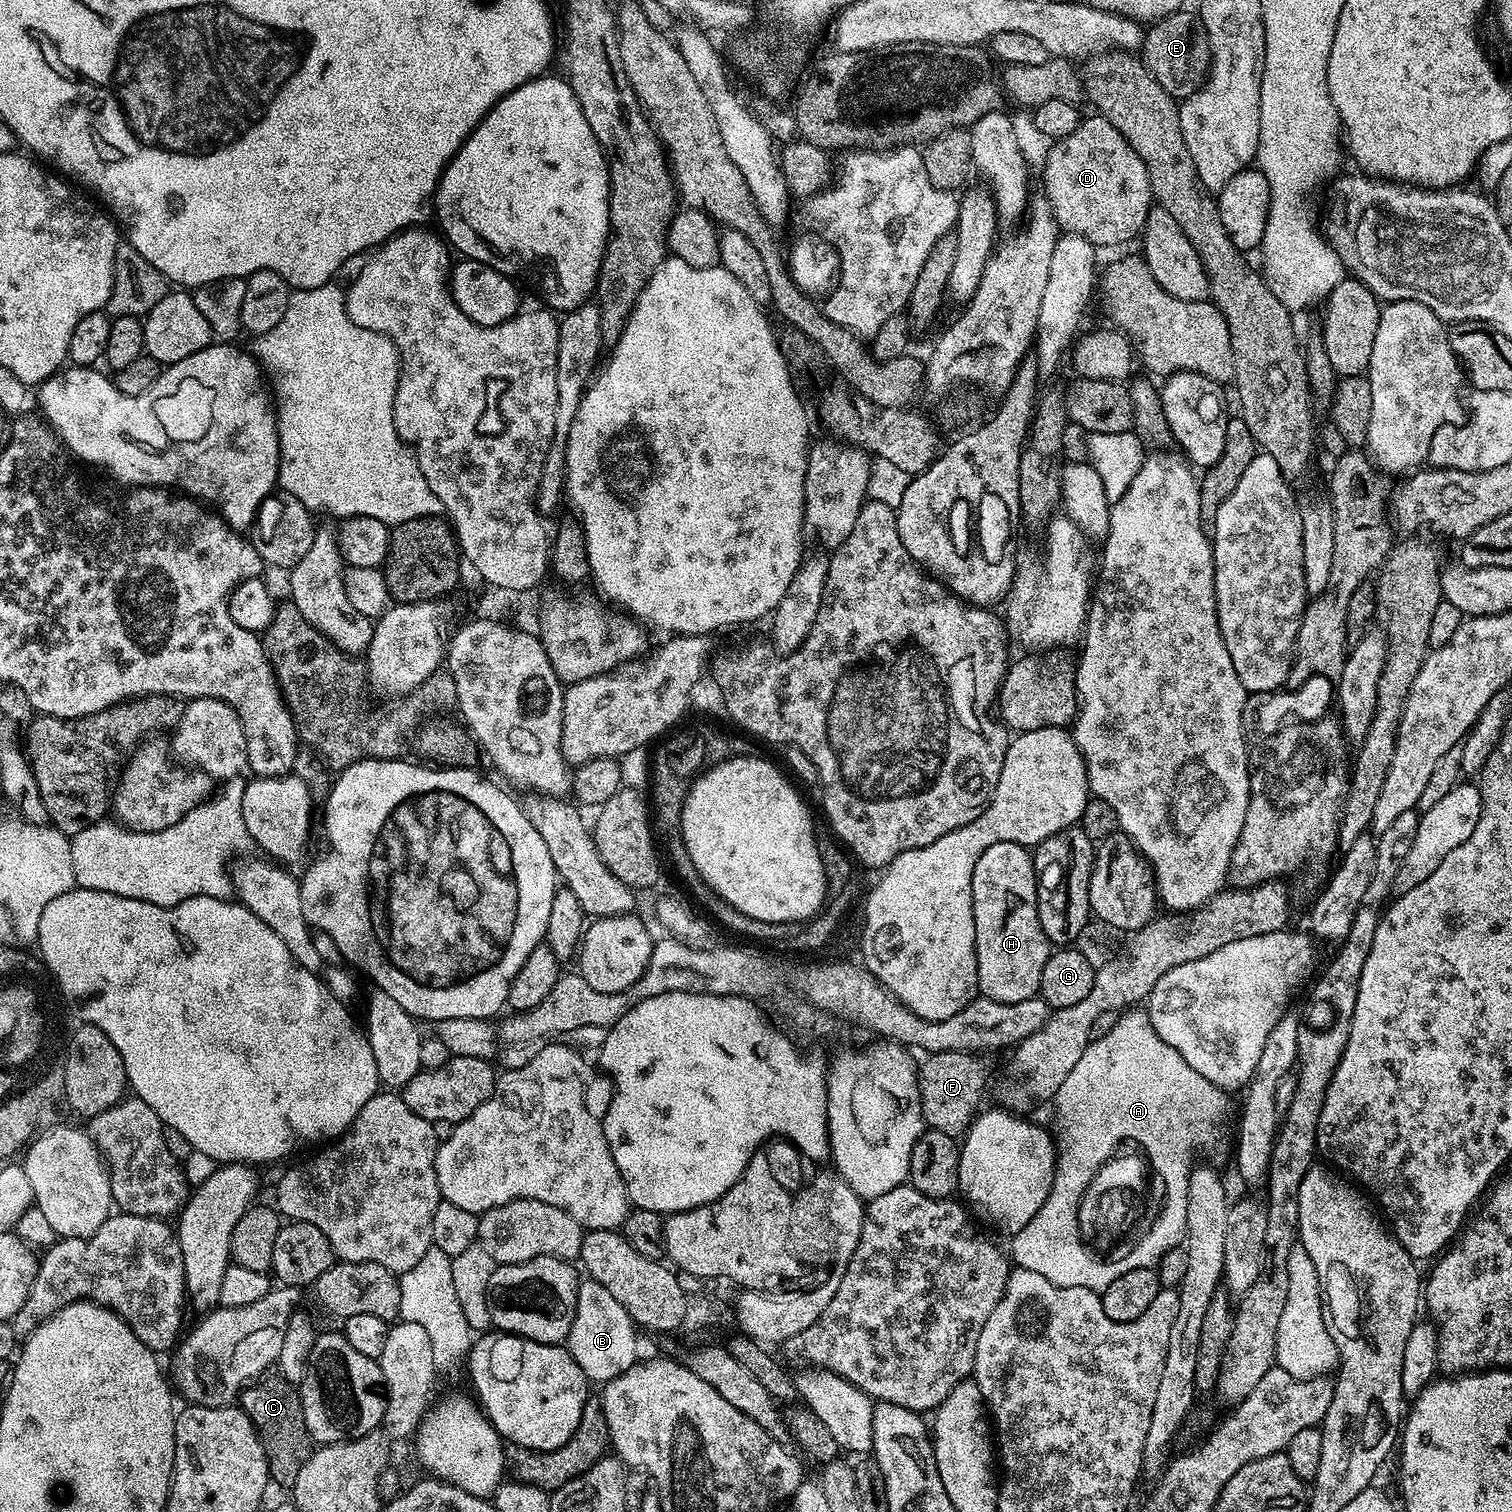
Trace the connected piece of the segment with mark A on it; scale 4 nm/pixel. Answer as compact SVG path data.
M1128 1010L1121 1014L1118 1018L1118 1022L1114 1022L1114 1027L1110 1029L1110 1034L1106 1034L1097 1040L1092 1040L1086 1046L1086 1050L1082 1050L1082 1058L1078 1058L1078 1062L1074 1065L1074 1070L1070 1070L1070 1074L1066 1077L1066 1082L1062 1082L1062 1086L1056 1091L1054 1097L1054 1105L1056 1104L1056 1128L1054 1127L1054 1132L1058 1137L1056 1165L1060 1168L1064 1168L1064 1172L1060 1172L1060 1184L1052 1185L1056 1188L1083 1188L1086 1191L1088 1184L1096 1177L1097 1170L1101 1168L1103 1164L1109 1163L1109 1161L1117 1155L1118 1149L1116 1149L1115 1144L1118 1143L1119 1140L1133 1140L1134 1143L1141 1144L1141 1146L1144 1147L1142 1152L1150 1161L1151 1171L1153 1168L1153 1170L1160 1175L1161 1182L1164 1183L1164 1205L1160 1208L1160 1217L1149 1226L1148 1233L1146 1233L1125 1256L1120 1256L1117 1260L1112 1260L1107 1264L1104 1260L1092 1260L1093 1253L1089 1251L1084 1241L1081 1240L1080 1227L1076 1225L1076 1215L1080 1209L1080 1201L1076 1199L1076 1196L1068 1196L1068 1200L1064 1200L1064 1204L1052 1204L1052 1208L1048 1208L1048 1212L1052 1212L1052 1236L1056 1236L1056 1240L1052 1240L1052 1248L1048 1248L1048 1252L1044 1252L1044 1244L1040 1244L1040 1216L1037 1216L1037 1214L1034 1214L1034 1218L1030 1222L1026 1222L1026 1226L1021 1232L1015 1233L1015 1235L1011 1237L1012 1252L1010 1248L1010 1256L1014 1261L1015 1267L1034 1270L1034 1274L1042 1274L1046 1278L1050 1278L1050 1282L1054 1282L1056 1288L1082 1286L1083 1288L1089 1288L1091 1292L1098 1293L1103 1292L1106 1286L1110 1286L1110 1282L1114 1282L1114 1278L1118 1278L1118 1274L1126 1274L1126 1270L1134 1270L1135 1268L1156 1268L1161 1258L1164 1257L1173 1246L1179 1245L1184 1239L1184 1231L1186 1230L1186 1186L1188 1185L1188 1179L1194 1167L1192 1155L1195 1154L1196 1148L1214 1147L1216 1139L1223 1134L1223 1122L1228 1114L1228 1096L1229 1093L1225 1091L1225 1089L1214 1086L1214 1082L1206 1082L1206 1078L1202 1078L1202 1074L1198 1074L1198 1070L1186 1066L1186 1058L1182 1058L1182 1054L1178 1054L1178 1050L1174 1050L1174 1046L1166 1046L1166 1042L1162 1042L1162 1038L1158 1036L1154 1030L1154 1026L1148 1021L1147 1011Z

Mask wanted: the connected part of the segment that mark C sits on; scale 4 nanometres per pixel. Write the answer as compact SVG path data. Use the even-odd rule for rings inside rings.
M268 1374L247 1385L238 1397L238 1404L260 1435L271 1483L291 1486L294 1478L298 1478L298 1470L306 1466L314 1451L314 1441L306 1430L306 1418L299 1391L283 1376Z

